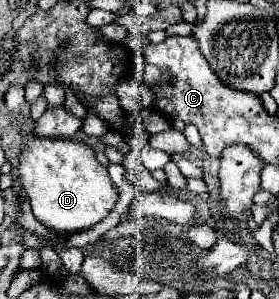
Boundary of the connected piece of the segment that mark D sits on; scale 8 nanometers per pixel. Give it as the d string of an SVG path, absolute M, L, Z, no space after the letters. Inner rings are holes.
M31 131L25 133L17 171L21 187L31 199L37 221L59 233L91 229L111 213L119 199L117 187L113 185L107 167L97 161L93 147L77 139L53 139L39 137Z

